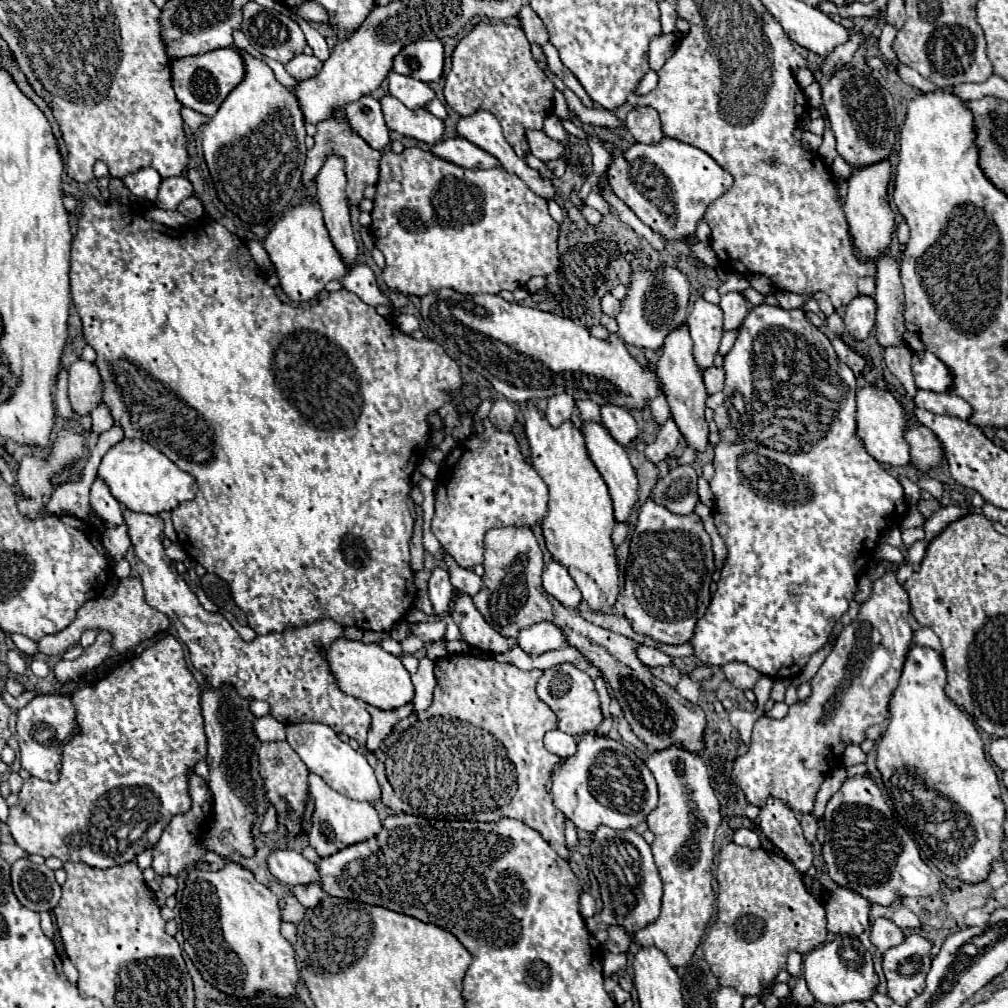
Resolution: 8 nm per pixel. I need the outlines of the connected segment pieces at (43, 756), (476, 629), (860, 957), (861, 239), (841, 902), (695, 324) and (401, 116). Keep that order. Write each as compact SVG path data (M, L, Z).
M34 696L24 708L18 712L16 724L18 740L20 740L20 764L30 776L56 782L60 774L62 748L70 742L70 738L78 732L76 724L76 708L66 696Z
M454 592L454 610L452 610L452 620L460 628L464 640L480 650L490 650L490 652L508 652L510 650L510 640L500 636L478 612L478 608L472 602L470 594L464 592Z
M838 936L836 940L814 948L804 958L802 974L814 1000L822 1004L832 1004L832 1006L840 1006L852 1000L858 1000L858 1002L870 1000L872 992L878 986L878 974L874 972L872 954L856 936Z
M882 160L880 164L872 164L872 168L860 168L860 172L852 172L848 178L848 196L844 204L844 214L850 228L852 246L856 258L860 262L876 262L890 246L894 234L894 212L888 204L888 182L890 182L890 162Z
M836 888L830 892L830 900L824 904L828 932L832 934L862 934L868 926L870 902L848 888Z
M698 298L688 316L688 326L690 336L694 340L696 364L704 372L714 364L714 356L718 352L720 338L724 334L722 308L718 304L706 302L704 298Z
M384 96L380 100L386 126L400 132L402 136L420 140L424 144L436 144L444 134L444 122L432 116L428 110L410 110L394 96Z

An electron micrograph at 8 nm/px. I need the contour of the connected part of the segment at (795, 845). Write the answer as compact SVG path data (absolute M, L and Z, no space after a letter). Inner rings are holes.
M768 798L760 810L758 824L766 838L784 852L786 860L792 862L800 874L806 874L812 866L812 848L802 834L796 814L782 800Z

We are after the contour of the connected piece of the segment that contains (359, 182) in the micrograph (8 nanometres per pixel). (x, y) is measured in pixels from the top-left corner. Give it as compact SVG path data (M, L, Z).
M332 116L330 120L324 120L320 124L316 125L316 134L314 134L314 148L308 150L306 153L306 168L304 168L304 174L302 174L302 188L308 188L316 176L318 176L318 170L322 168L324 160L328 156L340 156L344 160L344 172L346 172L346 178L348 178L348 184L346 184L346 194L348 194L348 204L350 206L358 206L360 200L364 198L362 192L366 188L366 182L378 182L378 166L380 166L380 158L382 158L382 152L370 148L348 124L346 118L342 116Z

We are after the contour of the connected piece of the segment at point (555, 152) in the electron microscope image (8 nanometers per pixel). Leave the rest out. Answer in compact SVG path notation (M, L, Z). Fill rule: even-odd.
M536 130L536 132L528 132L528 142L530 142L530 152L540 158L542 162L548 160L558 160L560 156L564 156L566 146L558 140L548 138L544 132Z

